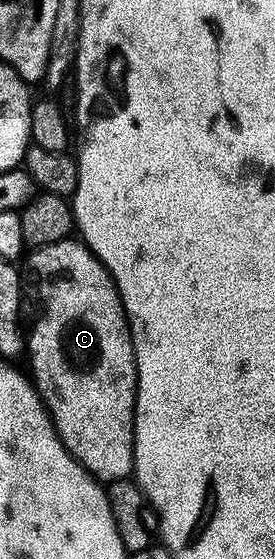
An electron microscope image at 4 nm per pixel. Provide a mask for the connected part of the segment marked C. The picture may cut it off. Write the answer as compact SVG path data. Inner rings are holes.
M74 237L62 238L57 244L32 249L30 254L26 262L28 261L28 268L35 273L35 278L39 281L39 302L43 307L39 310L39 319L36 320L35 327L29 330L25 350L29 358L31 354L32 371L30 370L30 373L33 375L39 397L43 399L43 405L46 406L47 413L51 416L51 422L54 424L56 432L59 433L59 438L65 444L65 448L93 477L103 484L110 484L126 478L135 469L135 349L119 290L111 278L111 273L103 267L101 260L97 260L97 256L82 240L76 240Z

